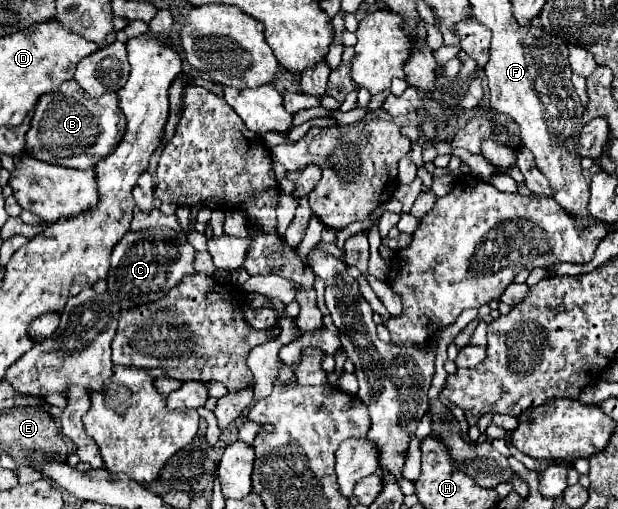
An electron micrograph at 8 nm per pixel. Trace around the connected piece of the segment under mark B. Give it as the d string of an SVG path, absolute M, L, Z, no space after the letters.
M67 80L55 92L43 94L39 98L35 116L31 120L31 128L27 132L25 154L33 156L37 160L49 162L49 164L57 164L57 166L93 168L97 164L97 160L103 160L105 156L109 156L109 152L113 152L113 148L121 142L123 134L125 134L125 116L119 110L117 94L105 94L101 98L91 98L91 96L85 96L85 92L81 92L81 88L75 80Z

